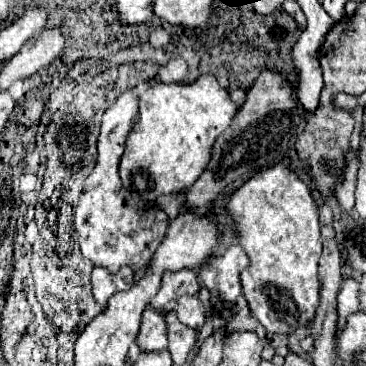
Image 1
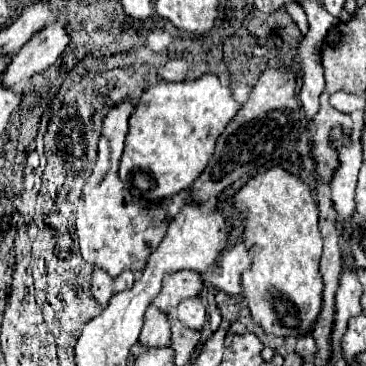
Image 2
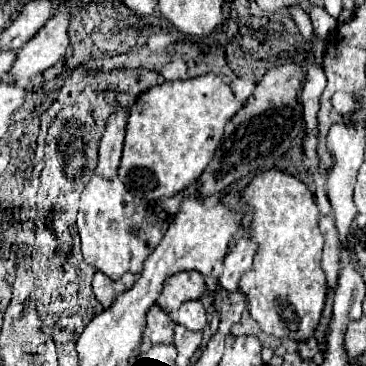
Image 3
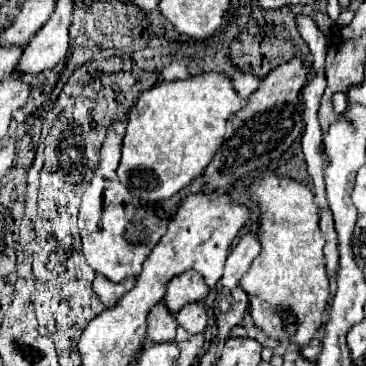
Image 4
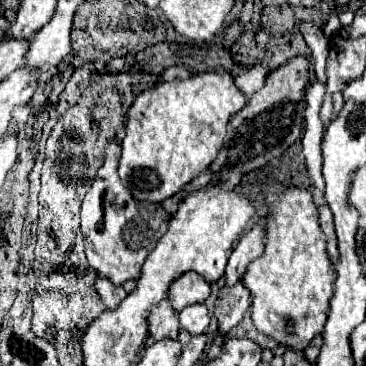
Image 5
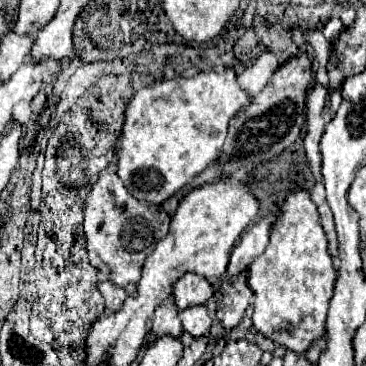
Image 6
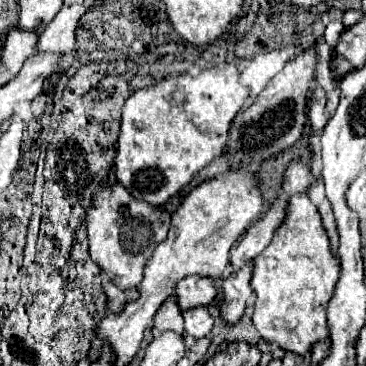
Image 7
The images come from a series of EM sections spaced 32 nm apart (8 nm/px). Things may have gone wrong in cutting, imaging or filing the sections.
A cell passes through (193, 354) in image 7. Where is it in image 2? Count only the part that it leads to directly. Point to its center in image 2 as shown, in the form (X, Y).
(184, 341)

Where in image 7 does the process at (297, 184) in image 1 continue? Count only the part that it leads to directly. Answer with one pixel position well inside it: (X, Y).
(294, 279)

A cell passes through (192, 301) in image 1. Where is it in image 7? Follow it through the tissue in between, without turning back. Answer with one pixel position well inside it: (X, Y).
(199, 324)

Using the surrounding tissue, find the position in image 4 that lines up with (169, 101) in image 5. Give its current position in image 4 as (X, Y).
(169, 101)

